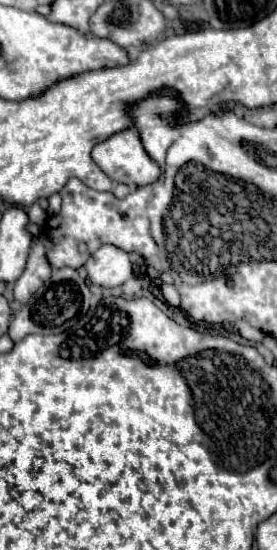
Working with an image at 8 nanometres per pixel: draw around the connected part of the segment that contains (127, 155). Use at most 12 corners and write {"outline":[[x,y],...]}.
{"outline":[[125,130],[93,148],[115,182],[147,186],[161,168],[139,132]]}

